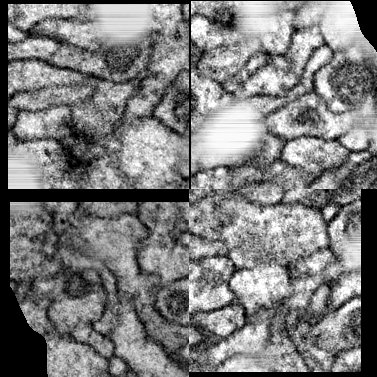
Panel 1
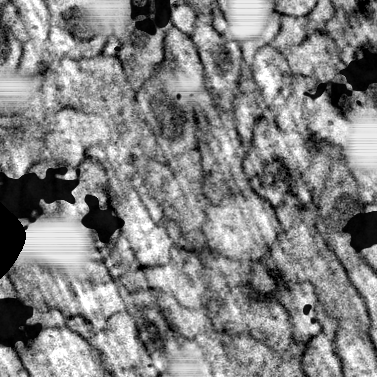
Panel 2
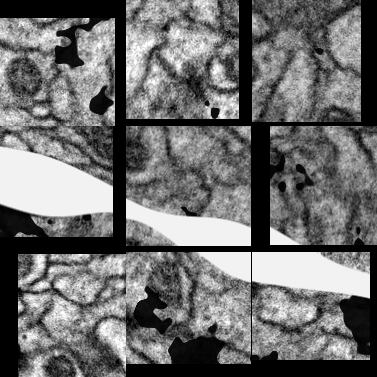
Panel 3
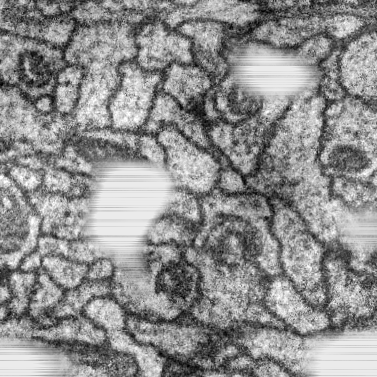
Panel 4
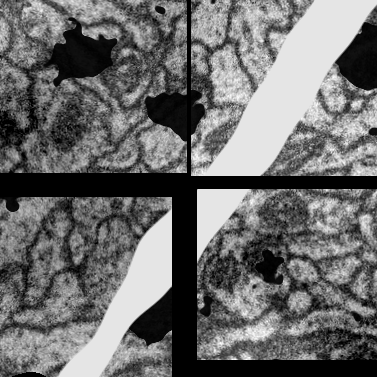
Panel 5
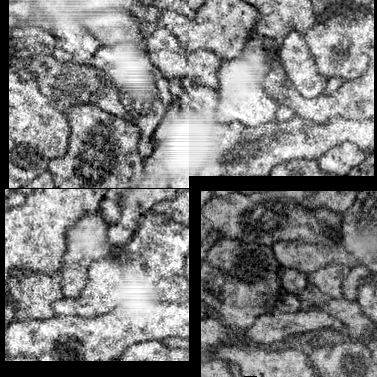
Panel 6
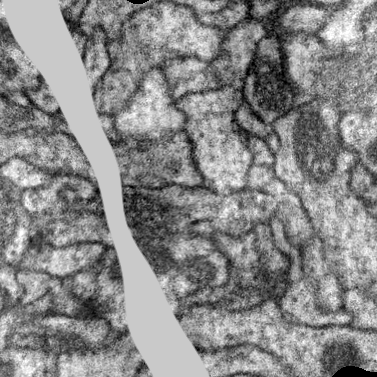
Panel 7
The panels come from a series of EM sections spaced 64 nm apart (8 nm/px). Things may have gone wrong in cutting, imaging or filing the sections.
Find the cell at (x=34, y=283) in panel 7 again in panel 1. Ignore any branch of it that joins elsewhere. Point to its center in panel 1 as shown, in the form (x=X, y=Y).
(x=275, y=78)

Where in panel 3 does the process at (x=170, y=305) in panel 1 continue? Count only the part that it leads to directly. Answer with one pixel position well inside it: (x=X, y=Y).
(x=233, y=66)

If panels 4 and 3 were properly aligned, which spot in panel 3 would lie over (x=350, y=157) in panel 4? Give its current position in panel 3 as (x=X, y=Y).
(x=345, y=117)

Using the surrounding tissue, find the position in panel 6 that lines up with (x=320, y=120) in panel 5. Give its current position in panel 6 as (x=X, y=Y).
(x=295, y=106)

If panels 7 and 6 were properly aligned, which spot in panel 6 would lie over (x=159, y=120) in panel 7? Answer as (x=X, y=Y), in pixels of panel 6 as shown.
(x=235, y=113)

